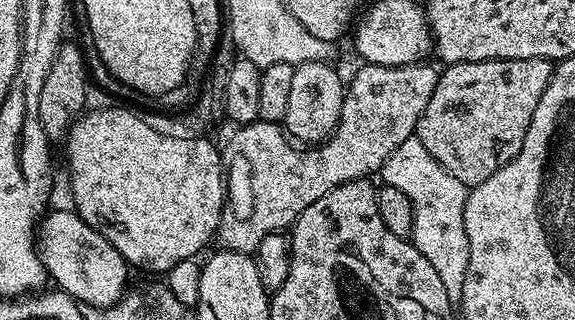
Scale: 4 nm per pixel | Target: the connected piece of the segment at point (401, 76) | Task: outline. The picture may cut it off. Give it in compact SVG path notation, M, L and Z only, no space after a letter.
M430 63L417 65L368 65L359 64L354 78L349 78L346 98L342 104L342 118L338 126L325 141L313 147L299 147L284 132L281 124L272 121L256 120L250 125L235 128L234 138L230 141L230 150L225 150L224 157L228 168L224 173L226 182L226 200L222 207L222 218L218 224L216 241L223 250L232 253L255 254L264 235L281 233L289 230L295 219L320 195L328 195L336 187L349 181L361 181L377 174L384 159L404 143L404 139L415 136L418 120L436 91L439 70Z

